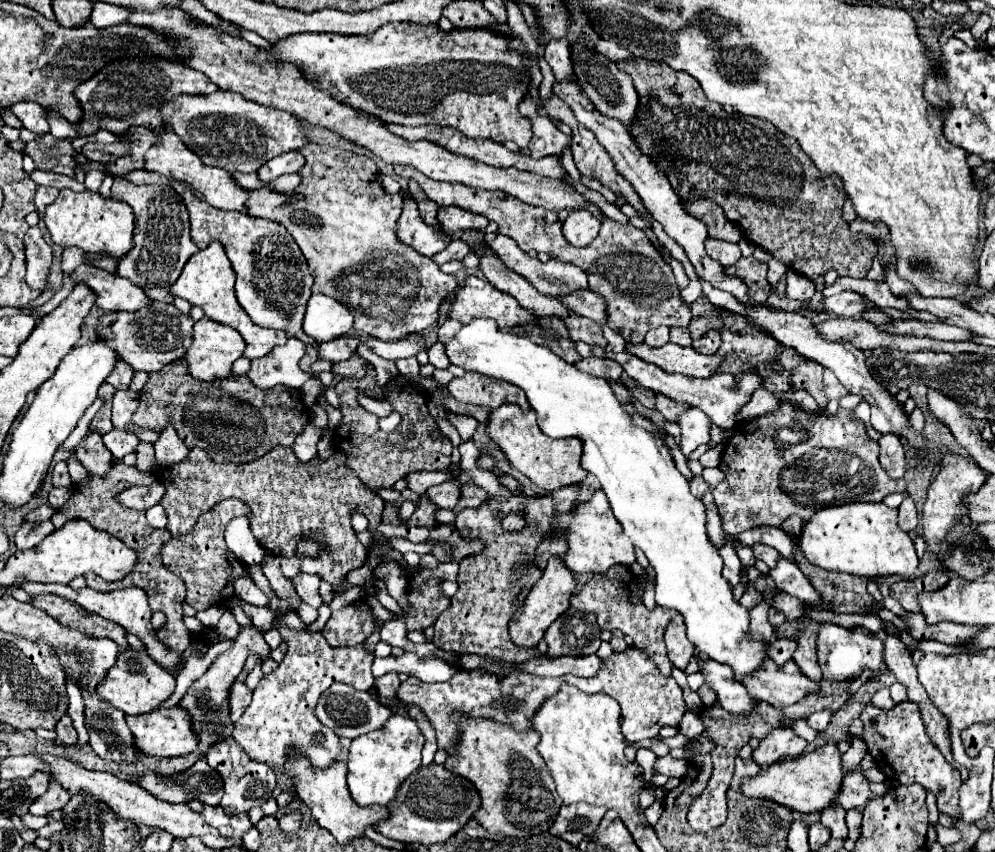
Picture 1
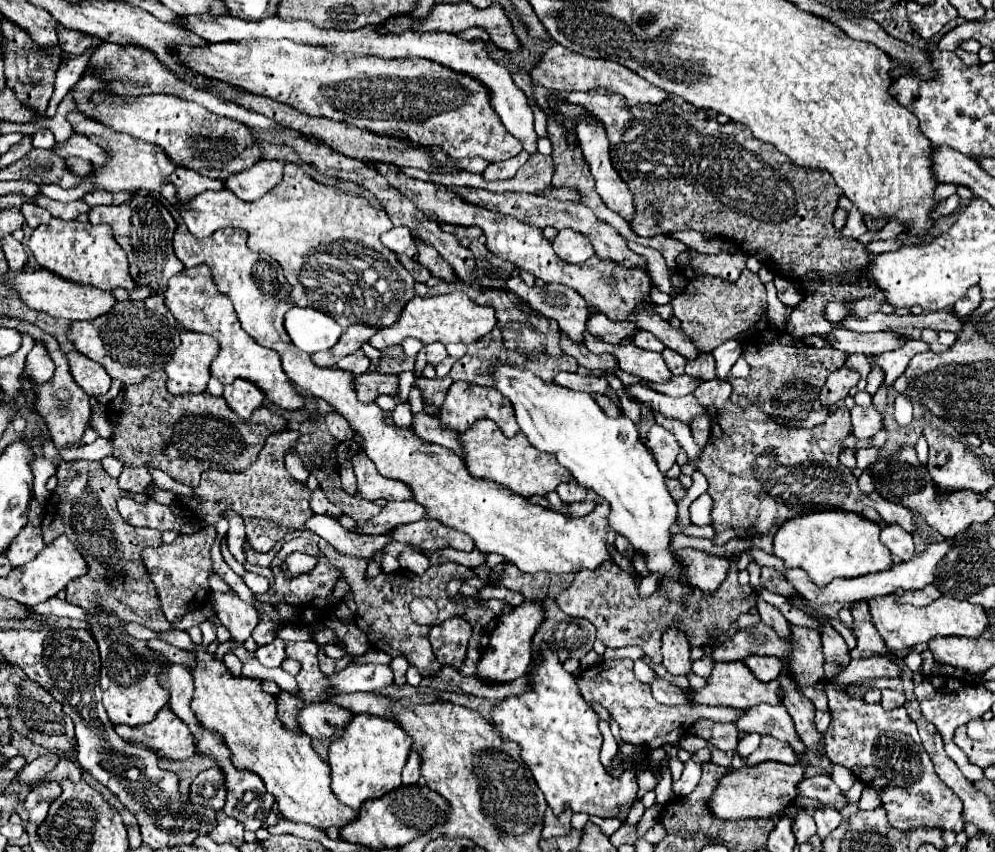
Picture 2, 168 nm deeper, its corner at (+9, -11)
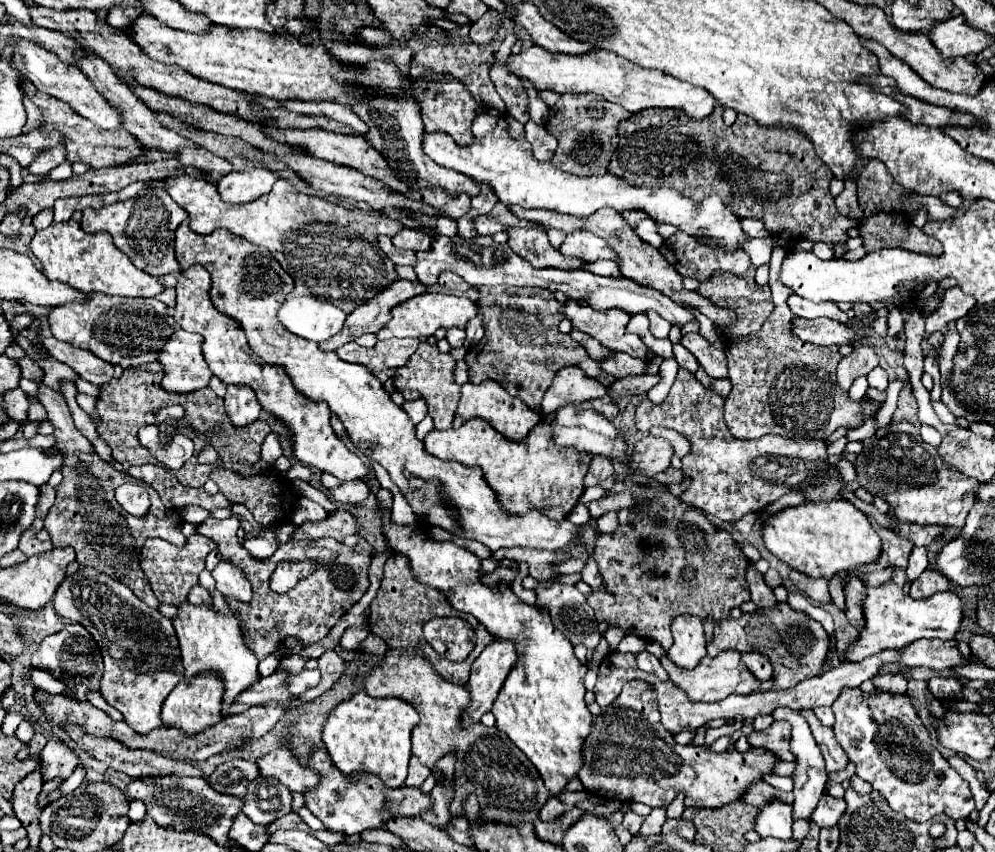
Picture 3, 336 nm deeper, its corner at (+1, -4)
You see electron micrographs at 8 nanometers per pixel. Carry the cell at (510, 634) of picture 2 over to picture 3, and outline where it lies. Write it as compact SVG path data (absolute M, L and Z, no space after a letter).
M493 640L471 664L469 692L471 706L463 714L463 722L477 722L491 710L503 680L507 680L511 668L519 662L519 652L511 640Z

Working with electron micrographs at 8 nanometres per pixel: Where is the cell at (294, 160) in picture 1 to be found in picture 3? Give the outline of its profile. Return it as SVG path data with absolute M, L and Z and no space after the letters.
M243 168L243 170L233 170L229 174L225 174L217 188L219 194L225 202L229 204L245 204L245 202L253 202L259 196L271 192L273 184L279 180L279 174L267 168Z

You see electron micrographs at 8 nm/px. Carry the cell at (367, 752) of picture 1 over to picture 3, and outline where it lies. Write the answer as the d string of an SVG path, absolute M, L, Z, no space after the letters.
M359 692L353 698L341 702L323 728L323 742L333 764L345 774L371 772L383 780L389 788L403 786L407 778L407 764L411 758L411 732L419 722L417 710L399 698L377 700Z

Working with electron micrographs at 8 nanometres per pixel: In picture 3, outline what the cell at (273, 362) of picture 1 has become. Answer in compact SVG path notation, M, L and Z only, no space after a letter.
M229 384L225 394L225 412L235 426L247 426L259 418L263 408L259 408L259 400L255 392L247 386Z

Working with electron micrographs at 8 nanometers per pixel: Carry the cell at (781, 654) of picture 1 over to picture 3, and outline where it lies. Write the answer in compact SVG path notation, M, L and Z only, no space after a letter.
M747 652L747 654L741 654L741 656L743 656L743 662L753 672L755 678L759 678L761 682L771 680L773 664L771 664L771 660L767 660L767 656L763 656L759 652Z

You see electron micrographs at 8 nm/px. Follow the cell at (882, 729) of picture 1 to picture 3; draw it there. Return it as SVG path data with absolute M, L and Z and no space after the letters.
M843 688L833 704L835 712L835 738L849 756L849 762L855 764L857 776L869 782L891 806L891 810L907 816L915 822L927 822L933 816L947 814L953 820L967 818L975 810L975 800L969 790L969 784L949 766L949 762L931 746L931 736L927 726L917 716L917 710L911 698L895 696L889 692L867 694L861 688Z

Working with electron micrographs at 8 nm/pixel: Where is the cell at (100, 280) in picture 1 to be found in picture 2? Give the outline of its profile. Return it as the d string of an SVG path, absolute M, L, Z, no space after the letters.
M43 269L21 271L17 275L9 275L9 279L5 279L5 281L11 285L11 289L15 289L19 293L19 299L29 309L47 313L51 317L63 317L69 321L95 319L115 305L115 297L109 291L99 291L97 287L79 287L75 283L67 283L67 281L59 279L57 275L51 275L51 271L43 271Z

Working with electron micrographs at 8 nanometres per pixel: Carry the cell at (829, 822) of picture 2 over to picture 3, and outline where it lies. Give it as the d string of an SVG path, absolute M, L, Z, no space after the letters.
M823 794L823 798L819 800L811 820L819 826L819 828L829 828L835 826L839 822L839 818L845 812L845 800L843 798L833 798L829 794Z

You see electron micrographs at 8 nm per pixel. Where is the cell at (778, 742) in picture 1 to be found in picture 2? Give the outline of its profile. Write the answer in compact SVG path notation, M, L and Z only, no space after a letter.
M763 735L761 737L761 743L759 747L745 759L745 765L753 767L757 763L763 763L763 761L779 761L779 763L787 763L787 765L793 765L797 759L797 755L791 751L791 745L785 743L785 741L779 741L771 735Z

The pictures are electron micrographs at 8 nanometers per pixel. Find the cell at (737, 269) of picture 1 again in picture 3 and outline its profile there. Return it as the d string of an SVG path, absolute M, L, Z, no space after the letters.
M713 272L711 278L707 278L705 282L701 282L697 290L699 290L701 296L705 296L707 300L711 300L715 306L735 310L737 320L723 330L723 336L725 338L743 338L743 336L747 336L751 332L757 332L763 326L763 322L767 320L767 316L775 308L773 306L773 300L771 300L769 286L767 284L765 286L759 286L753 280L753 274L749 274L747 278L743 278L743 276L735 276L731 272Z

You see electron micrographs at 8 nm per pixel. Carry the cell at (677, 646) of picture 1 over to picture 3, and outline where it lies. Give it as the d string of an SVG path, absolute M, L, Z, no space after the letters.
M677 616L671 624L673 632L673 646L667 652L667 656L681 668L691 670L707 656L705 648L705 634L703 634L703 622L697 616Z

